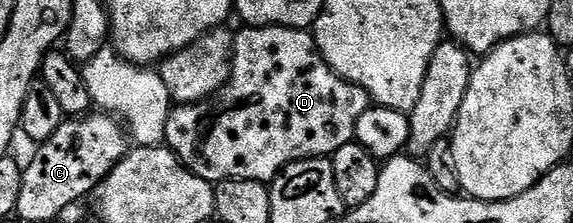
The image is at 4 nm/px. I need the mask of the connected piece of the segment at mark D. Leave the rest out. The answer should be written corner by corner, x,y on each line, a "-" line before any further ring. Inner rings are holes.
275,24
243,26
240,29
240,32
238,30
234,33
235,48
231,51
231,77
227,79
226,84
206,102
180,104
172,107
167,119
165,144
179,157
179,161
193,174
208,180
212,186
220,184
222,180
261,180
270,182
293,162
312,160
318,156
329,158
337,150
341,150
341,146
352,143
357,130
357,118
361,118
361,114
365,114
365,110
369,107
369,97
365,89
349,83
345,78
341,78
327,65
325,58
315,46
314,35
310,31
301,28
278,28

